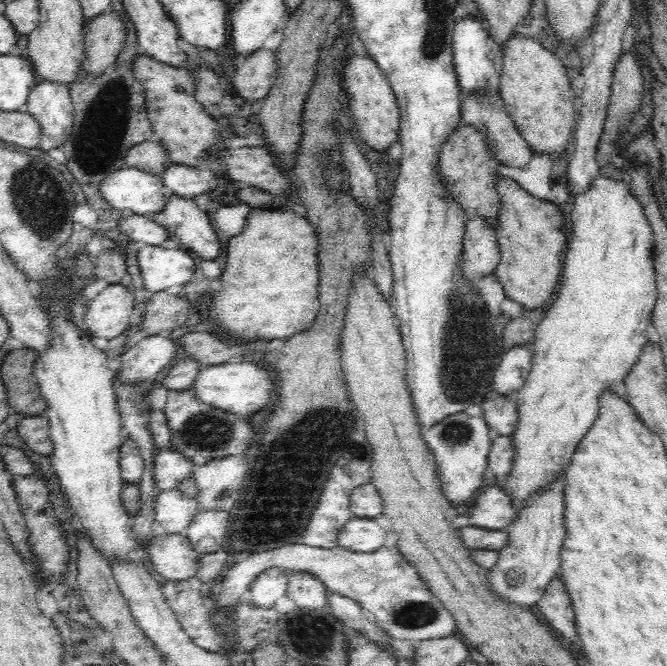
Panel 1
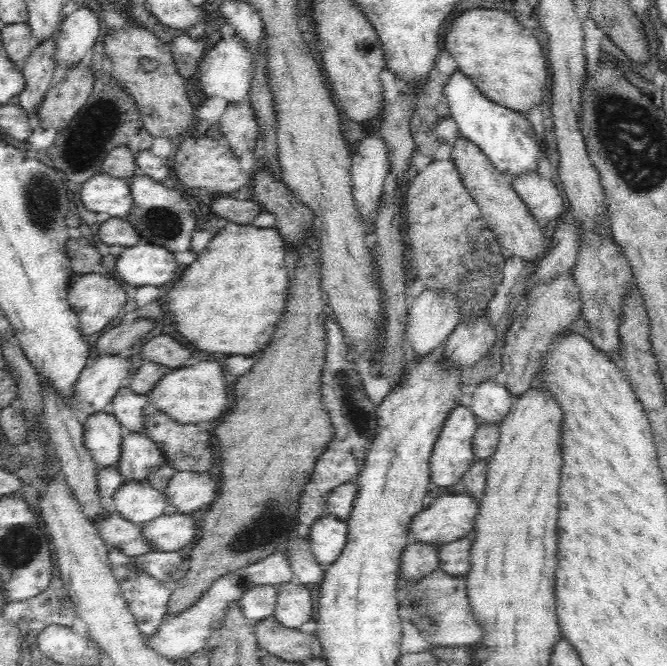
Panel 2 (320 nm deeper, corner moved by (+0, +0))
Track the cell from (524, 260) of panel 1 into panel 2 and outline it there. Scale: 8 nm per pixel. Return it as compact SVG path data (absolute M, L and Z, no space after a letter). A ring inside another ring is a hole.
M461 134L456 136L450 145L449 158L460 173L464 189L470 193L472 201L478 205L482 219L497 238L503 256L505 258L519 256L525 262L532 258L540 260L545 254L544 248L546 248L543 229L540 229L540 225L536 223L531 212L528 211L528 207L524 205L514 190L510 178L504 173L498 172L480 147Z

